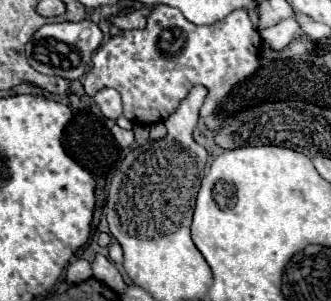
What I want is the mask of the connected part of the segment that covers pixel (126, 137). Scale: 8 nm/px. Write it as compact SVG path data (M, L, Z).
M115 125L111 133L115 135L115 139L119 141L119 145L121 145L121 147L131 147L131 145L135 143L135 139L133 139L133 131L127 131L127 129L121 129L119 125Z

